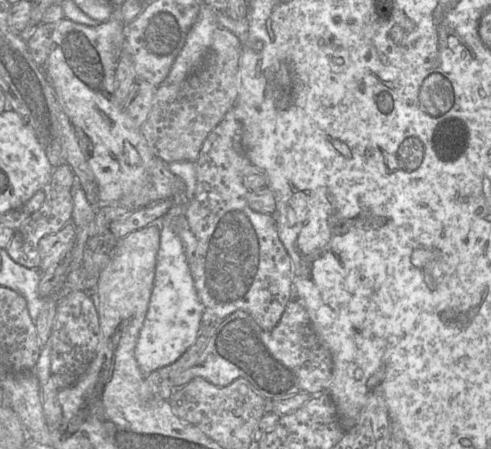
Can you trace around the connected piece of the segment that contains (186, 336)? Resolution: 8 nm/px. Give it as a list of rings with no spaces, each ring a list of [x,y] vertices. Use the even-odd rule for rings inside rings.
[[[174,202],[158,221],[160,245],[157,253],[155,276],[147,313],[135,346],[135,359],[146,376],[174,363],[200,334],[204,307],[198,297],[187,262],[183,244],[173,229],[174,221],[185,213],[188,202]]]

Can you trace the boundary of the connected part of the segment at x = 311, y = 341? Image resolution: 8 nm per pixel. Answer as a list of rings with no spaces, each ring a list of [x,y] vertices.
[[[294,293],[272,330],[263,330],[243,310],[235,311],[224,318],[196,362],[176,379],[174,391],[176,387],[182,387],[200,377],[217,387],[225,387],[237,379],[245,379],[266,401],[296,394],[314,396],[327,392],[332,368],[330,351],[317,334],[305,305]]]

